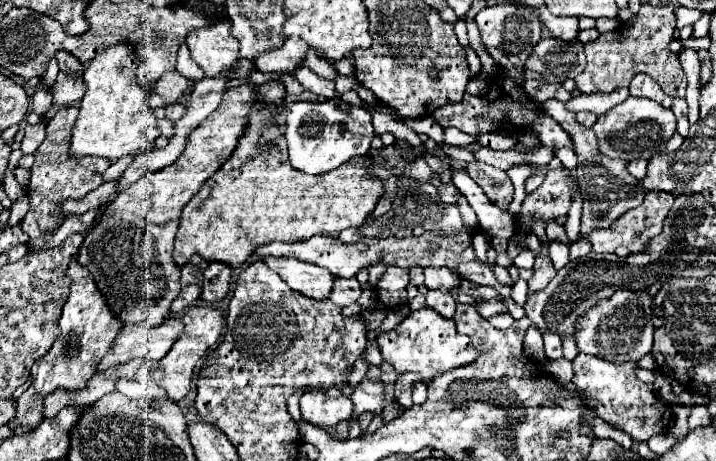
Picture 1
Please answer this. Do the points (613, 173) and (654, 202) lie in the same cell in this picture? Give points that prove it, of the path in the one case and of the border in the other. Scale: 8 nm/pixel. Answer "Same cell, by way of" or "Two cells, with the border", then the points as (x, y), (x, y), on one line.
Two cells, with the border (597, 229), (611, 228), (616, 223), (616, 220), (619, 220), (626, 212), (640, 207), (640, 204), (643, 204), (644, 198), (647, 196), (647, 191)

